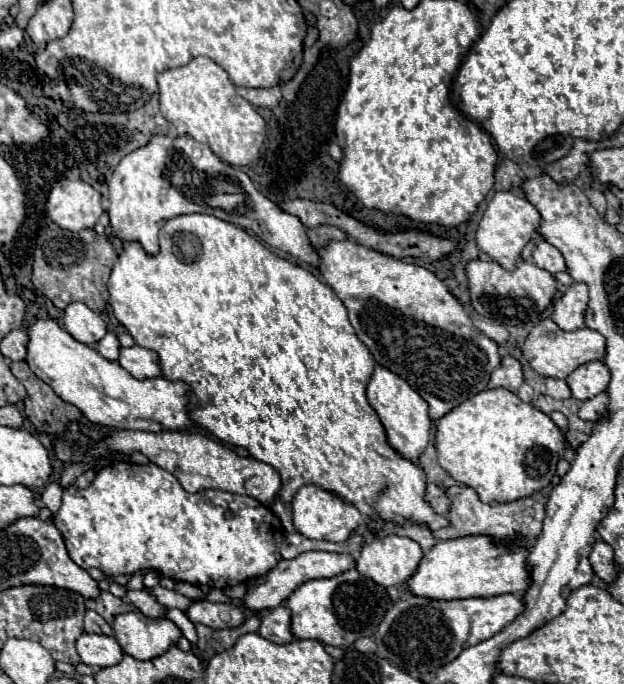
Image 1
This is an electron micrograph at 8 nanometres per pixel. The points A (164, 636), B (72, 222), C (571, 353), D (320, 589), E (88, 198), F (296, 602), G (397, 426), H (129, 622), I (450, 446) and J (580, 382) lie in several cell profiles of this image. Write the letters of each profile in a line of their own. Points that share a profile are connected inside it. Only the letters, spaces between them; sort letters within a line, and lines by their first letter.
A H
B E
C
D F
G
I
J

